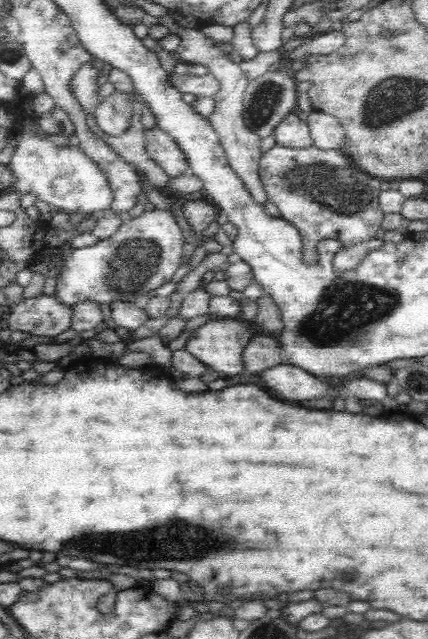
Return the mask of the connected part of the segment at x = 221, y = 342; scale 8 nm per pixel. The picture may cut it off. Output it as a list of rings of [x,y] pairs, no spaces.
[[[213,318],[205,325],[191,331],[184,348],[211,371],[221,371],[225,375],[237,375],[241,371],[244,373],[242,362],[243,348],[258,331],[254,324],[244,321],[242,318]]]

